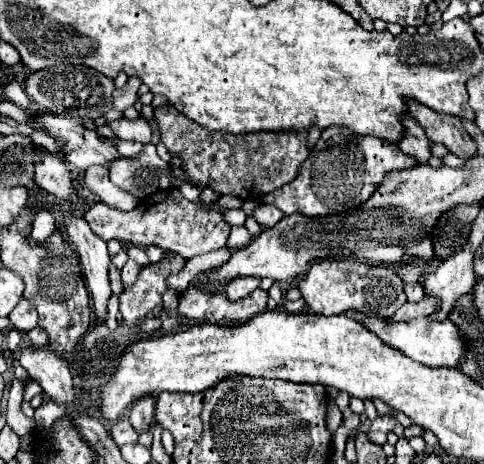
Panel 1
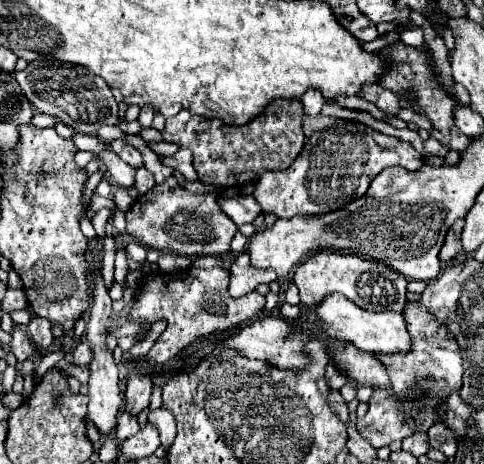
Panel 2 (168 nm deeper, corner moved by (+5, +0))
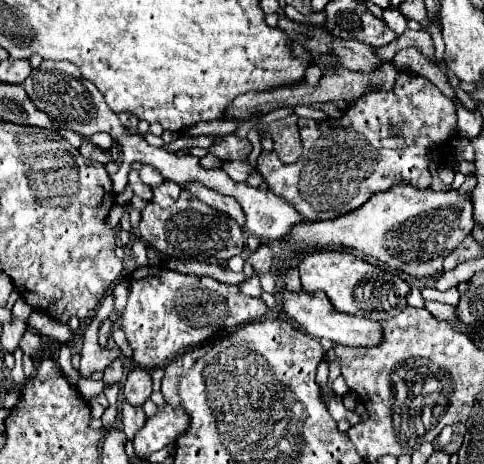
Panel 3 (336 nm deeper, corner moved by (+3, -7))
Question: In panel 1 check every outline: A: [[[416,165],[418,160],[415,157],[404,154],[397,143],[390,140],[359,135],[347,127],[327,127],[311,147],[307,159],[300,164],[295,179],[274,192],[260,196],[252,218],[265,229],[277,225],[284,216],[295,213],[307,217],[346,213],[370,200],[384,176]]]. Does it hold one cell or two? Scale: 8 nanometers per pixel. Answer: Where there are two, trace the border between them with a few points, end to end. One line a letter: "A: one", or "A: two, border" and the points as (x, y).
A: two, border (259, 202), (274, 205), (284, 215)

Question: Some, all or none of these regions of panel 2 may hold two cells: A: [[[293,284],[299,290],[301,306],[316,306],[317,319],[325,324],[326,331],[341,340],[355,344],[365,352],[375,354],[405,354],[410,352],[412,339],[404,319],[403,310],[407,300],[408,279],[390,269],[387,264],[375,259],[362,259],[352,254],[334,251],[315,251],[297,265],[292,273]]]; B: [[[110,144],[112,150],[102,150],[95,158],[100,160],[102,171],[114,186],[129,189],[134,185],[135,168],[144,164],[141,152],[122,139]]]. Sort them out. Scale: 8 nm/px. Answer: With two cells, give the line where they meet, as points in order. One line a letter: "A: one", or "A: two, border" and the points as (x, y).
A: two, border (317, 307), (328, 295), (338, 292), (360, 307), (370, 311), (393, 310), (402, 313)
B: two, border (112, 150), (123, 160), (134, 169)

